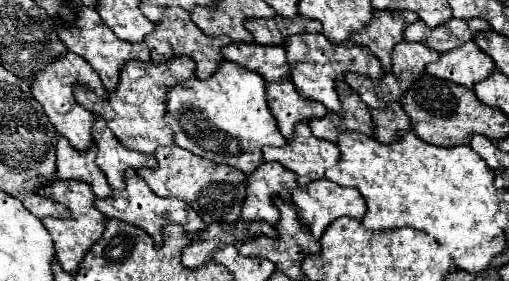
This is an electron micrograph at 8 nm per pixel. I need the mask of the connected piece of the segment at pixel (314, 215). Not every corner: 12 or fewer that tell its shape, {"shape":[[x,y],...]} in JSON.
{"shape":[[329,179],[281,193],[313,239],[337,217],[363,219],[357,189]]}

